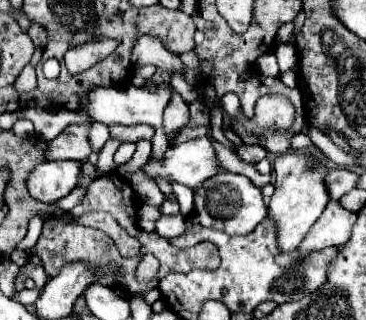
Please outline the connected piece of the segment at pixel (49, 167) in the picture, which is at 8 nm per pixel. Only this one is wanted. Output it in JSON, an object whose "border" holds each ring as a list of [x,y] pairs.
{"border":[[[55,160],[41,164],[27,180],[31,196],[37,196],[37,200],[45,204],[55,204],[73,192],[77,180],[81,178],[81,168],[83,162],[79,160]]]}

